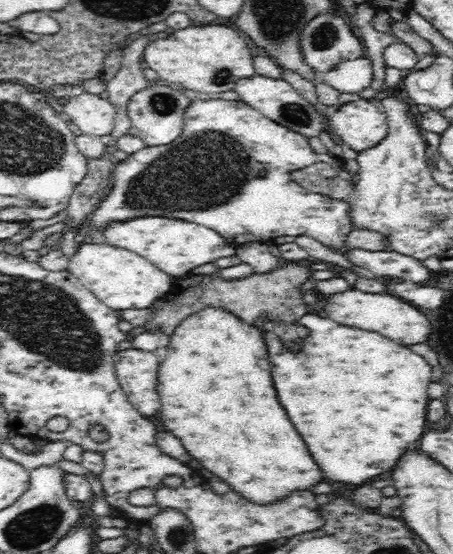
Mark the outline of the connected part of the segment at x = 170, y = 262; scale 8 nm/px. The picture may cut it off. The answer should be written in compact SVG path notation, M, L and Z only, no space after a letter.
M137 219L127 224L116 224L115 227L108 228L102 233L107 239L107 244L146 258L172 278L181 277L197 266L213 263L214 260L236 254L235 246L223 239L217 232L183 220Z

